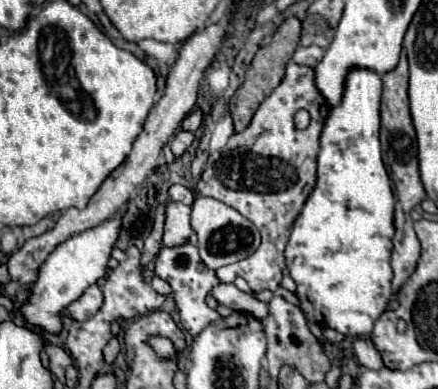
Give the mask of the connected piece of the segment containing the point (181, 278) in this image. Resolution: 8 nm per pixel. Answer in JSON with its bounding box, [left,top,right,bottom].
[156,243,220,335]

